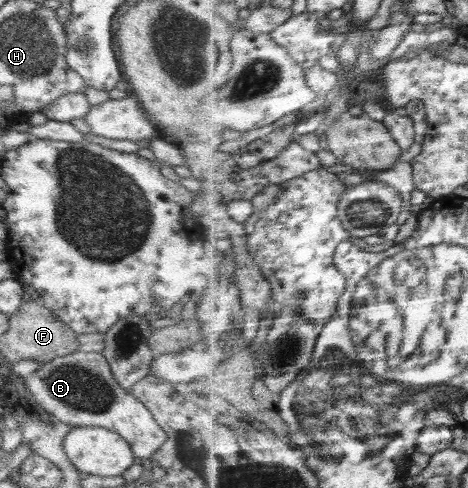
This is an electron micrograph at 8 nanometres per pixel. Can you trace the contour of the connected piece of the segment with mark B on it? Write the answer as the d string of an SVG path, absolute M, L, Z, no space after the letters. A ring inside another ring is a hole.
M75 351L58 356L39 368L24 382L36 404L57 421L71 427L100 427L115 432L132 447L138 461L154 458L167 441L167 434L149 409L115 380L106 358L100 352Z

